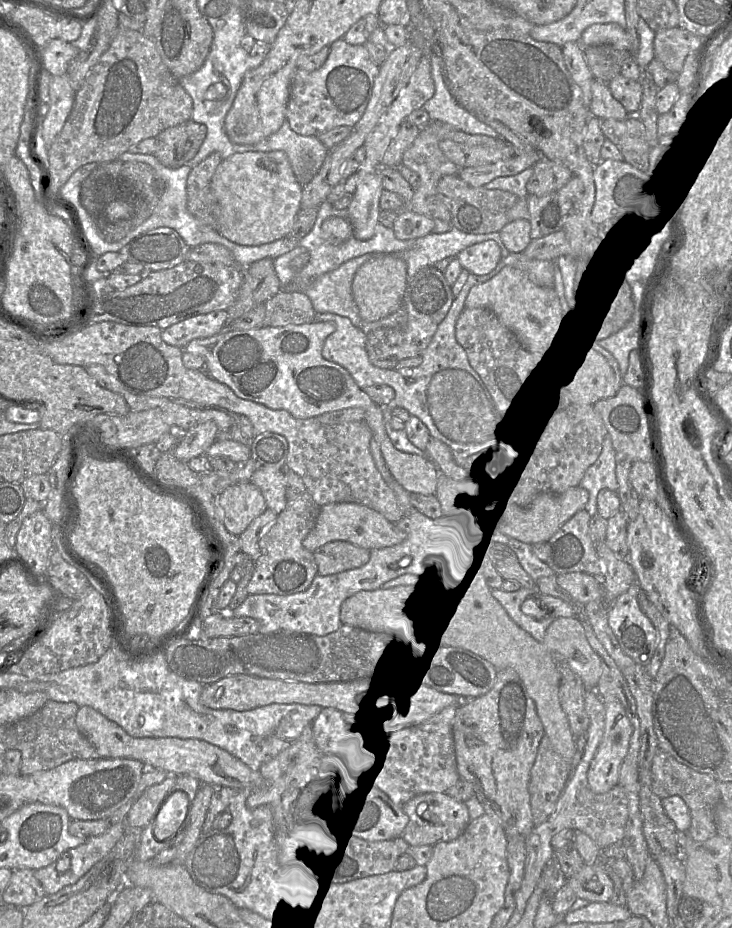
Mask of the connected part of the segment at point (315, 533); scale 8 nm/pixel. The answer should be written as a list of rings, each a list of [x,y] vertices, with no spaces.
[[[332,503],[321,506],[315,526],[303,541],[303,546],[314,552],[332,541],[347,541],[367,549],[377,549],[402,543],[407,534],[388,521],[382,514],[365,505],[356,503]]]

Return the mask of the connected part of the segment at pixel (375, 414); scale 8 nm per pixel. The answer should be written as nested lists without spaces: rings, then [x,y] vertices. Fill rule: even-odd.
[[[318,321],[283,327],[259,327],[194,339],[182,349],[184,353],[202,356],[205,360],[204,371],[228,386],[239,398],[274,410],[287,410],[296,418],[315,418],[348,408],[363,409],[364,422],[371,429],[373,439],[381,446],[395,480],[409,493],[437,495],[438,469],[435,463],[428,456],[397,450],[385,430],[384,407],[375,403],[356,384],[347,369],[323,357],[324,341],[335,330],[333,322]]]

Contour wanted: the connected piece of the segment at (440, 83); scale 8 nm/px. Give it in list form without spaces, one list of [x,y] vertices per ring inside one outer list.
[[[436,43],[430,51],[431,75],[435,86],[433,97],[425,103],[430,121],[441,121],[456,130],[474,135],[499,138],[498,133],[460,106],[449,92],[444,76],[442,58],[436,51]]]

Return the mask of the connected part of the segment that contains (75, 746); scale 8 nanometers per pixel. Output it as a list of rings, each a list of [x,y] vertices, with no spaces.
[[[48,700],[32,715],[7,726],[2,742],[6,750],[18,750],[21,753],[21,775],[50,770],[72,760],[100,758],[95,747],[76,726],[78,709],[79,706],[74,702],[61,703]]]

